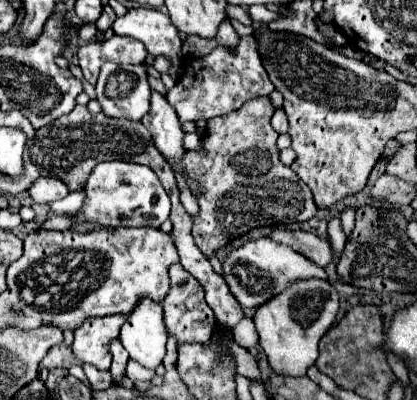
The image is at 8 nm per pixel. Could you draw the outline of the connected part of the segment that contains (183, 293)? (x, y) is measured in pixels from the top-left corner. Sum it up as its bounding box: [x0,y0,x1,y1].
[162,263,214,343]

